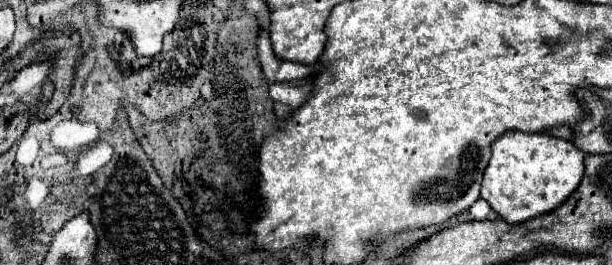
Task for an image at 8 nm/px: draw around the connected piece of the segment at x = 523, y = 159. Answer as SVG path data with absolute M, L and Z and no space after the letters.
M508 131L500 139L492 143L492 157L484 171L482 179L482 199L490 203L490 207L510 223L522 223L528 219L534 219L538 215L544 215L564 203L572 195L572 191L578 187L580 179L584 175L584 153L578 151L578 147L572 141L552 137L548 133L516 133Z

